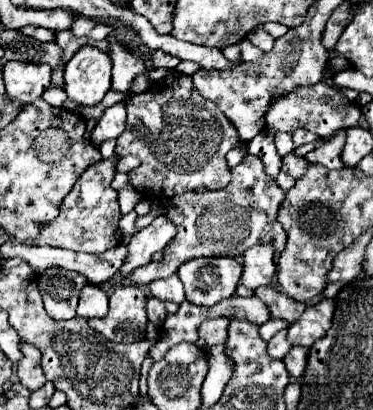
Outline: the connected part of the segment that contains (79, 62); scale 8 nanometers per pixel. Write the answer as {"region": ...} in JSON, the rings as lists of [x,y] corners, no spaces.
{"region":[[[80,48],[64,70],[64,90],[82,106],[96,106],[110,90],[112,60],[98,48]]]}

